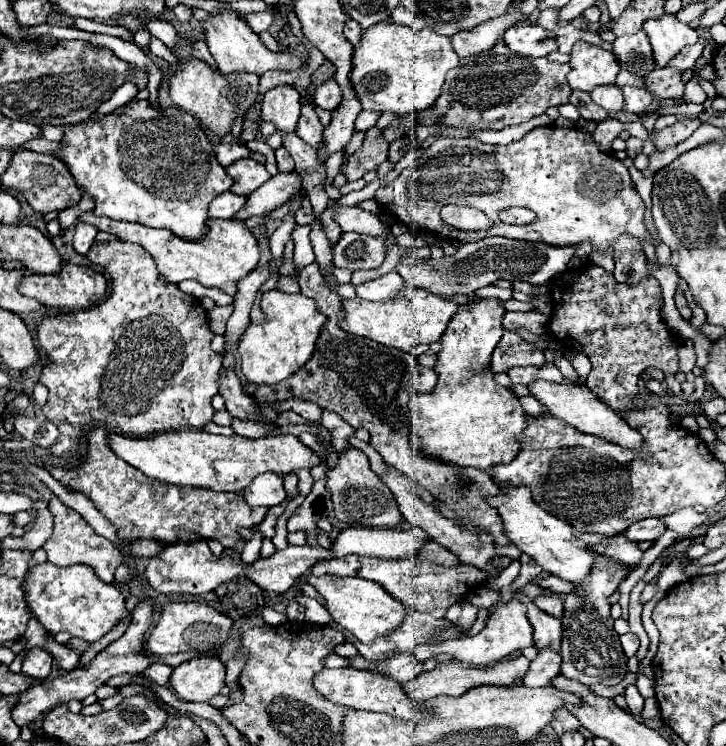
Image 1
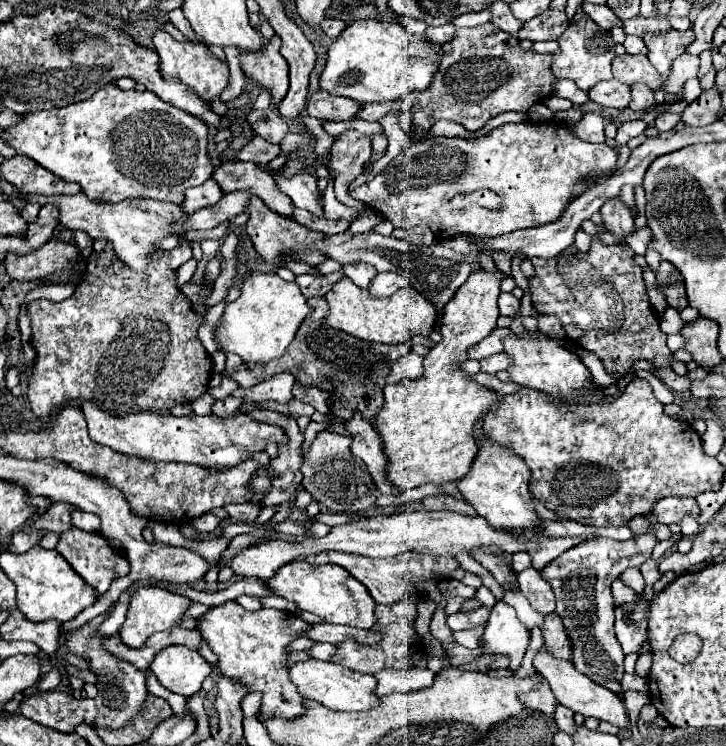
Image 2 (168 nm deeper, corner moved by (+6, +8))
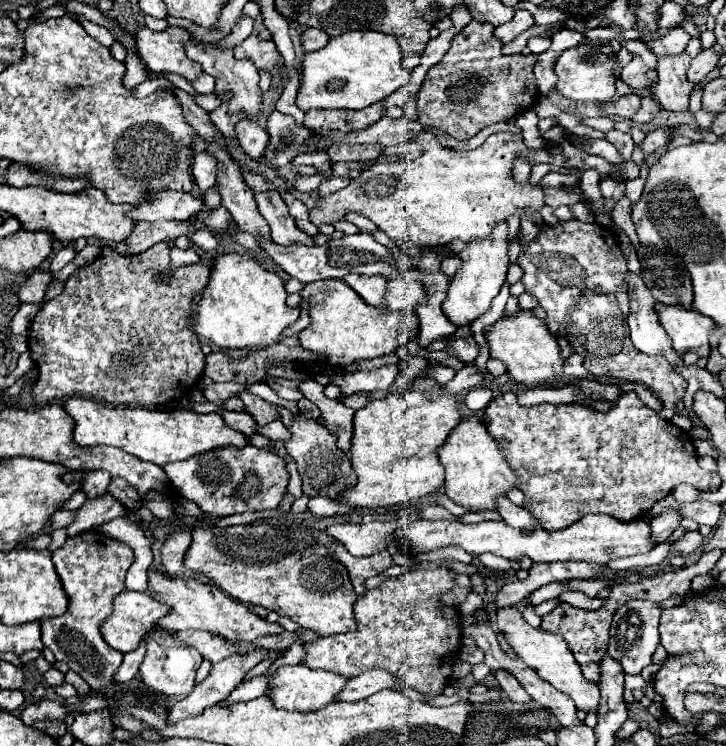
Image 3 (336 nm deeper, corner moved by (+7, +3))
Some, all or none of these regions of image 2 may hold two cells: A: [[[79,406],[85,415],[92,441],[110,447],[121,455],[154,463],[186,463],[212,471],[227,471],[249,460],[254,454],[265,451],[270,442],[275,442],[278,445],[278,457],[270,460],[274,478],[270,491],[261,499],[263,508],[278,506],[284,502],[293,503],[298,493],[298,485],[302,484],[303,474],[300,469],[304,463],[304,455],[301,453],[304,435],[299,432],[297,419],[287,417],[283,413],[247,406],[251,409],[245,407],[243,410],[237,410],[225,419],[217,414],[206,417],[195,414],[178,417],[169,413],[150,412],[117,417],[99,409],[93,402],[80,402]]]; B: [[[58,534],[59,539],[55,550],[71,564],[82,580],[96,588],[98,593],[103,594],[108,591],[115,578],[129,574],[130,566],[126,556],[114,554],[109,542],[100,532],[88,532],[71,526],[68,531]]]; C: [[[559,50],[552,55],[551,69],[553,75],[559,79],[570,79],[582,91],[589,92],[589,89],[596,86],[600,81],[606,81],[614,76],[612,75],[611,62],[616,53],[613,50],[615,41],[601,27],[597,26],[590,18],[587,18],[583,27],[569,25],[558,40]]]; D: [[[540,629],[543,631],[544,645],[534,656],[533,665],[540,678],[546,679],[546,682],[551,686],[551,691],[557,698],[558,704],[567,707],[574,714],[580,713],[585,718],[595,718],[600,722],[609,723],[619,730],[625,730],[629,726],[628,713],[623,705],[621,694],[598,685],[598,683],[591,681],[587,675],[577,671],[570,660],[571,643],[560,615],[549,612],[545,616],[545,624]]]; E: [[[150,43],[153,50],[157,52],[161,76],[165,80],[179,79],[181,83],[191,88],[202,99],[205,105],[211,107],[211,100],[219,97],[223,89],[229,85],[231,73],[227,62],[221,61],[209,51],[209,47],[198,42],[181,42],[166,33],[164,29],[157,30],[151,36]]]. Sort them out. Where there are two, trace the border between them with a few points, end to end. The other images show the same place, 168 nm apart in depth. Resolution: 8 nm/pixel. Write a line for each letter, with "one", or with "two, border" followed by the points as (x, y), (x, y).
A: two, border (243, 410), (245, 414), (254, 420), (275, 424), (284, 432), (286, 441), (278, 446)
B: one
C: one
D: two, border (543, 647), (556, 657), (569, 660)
E: one

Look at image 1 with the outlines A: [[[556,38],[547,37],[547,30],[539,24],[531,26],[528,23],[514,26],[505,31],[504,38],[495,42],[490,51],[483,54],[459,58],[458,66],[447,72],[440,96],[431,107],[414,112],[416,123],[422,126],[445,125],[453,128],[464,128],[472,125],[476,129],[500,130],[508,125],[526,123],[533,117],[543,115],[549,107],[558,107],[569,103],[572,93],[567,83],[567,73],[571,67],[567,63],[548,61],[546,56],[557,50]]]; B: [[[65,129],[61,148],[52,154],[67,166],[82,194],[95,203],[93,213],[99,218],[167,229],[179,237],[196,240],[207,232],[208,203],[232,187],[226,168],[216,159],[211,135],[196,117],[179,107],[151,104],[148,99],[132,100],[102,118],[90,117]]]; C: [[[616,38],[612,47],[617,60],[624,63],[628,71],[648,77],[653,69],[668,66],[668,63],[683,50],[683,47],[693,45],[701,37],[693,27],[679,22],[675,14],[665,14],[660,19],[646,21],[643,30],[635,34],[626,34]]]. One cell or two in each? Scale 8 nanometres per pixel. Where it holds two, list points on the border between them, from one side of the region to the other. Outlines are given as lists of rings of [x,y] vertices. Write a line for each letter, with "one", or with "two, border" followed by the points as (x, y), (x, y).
A: two, border (503, 39), (505, 45), (516, 53), (526, 56), (545, 57)
B: one
C: two, border (643, 29), (650, 44), (651, 54), (656, 67)

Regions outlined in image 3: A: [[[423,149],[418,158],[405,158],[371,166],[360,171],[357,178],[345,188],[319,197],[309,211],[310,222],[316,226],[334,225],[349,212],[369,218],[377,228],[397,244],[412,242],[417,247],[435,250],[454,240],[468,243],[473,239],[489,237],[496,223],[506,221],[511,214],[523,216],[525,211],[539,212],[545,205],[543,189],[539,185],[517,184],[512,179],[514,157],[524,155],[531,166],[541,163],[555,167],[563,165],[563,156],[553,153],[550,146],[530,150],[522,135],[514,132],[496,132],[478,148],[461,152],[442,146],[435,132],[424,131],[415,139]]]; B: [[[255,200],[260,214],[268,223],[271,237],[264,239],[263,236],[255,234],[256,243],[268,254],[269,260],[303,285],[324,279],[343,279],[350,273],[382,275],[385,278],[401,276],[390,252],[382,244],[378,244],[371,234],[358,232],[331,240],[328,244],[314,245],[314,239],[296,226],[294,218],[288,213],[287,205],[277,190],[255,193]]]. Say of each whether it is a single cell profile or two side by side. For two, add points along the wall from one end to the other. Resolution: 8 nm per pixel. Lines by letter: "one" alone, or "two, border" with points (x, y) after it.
A: one
B: two, border (271, 240), (284, 245), (313, 245)

